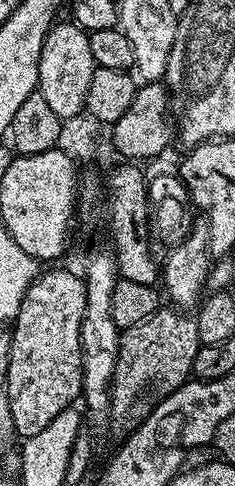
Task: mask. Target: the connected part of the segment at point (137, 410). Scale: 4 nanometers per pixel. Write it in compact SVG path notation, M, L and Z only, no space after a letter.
M173 306L158 308L151 318L124 329L119 342L113 382L109 385L109 414L112 423L132 430L149 415L154 404L169 396L193 376L195 354L201 349L197 321Z

